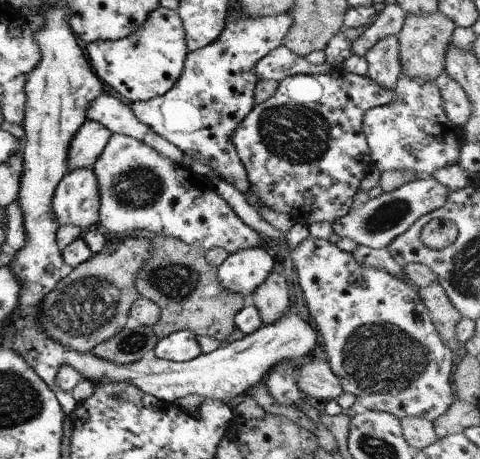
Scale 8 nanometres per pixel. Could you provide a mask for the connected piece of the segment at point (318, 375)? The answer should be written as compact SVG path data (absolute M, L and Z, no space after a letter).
M323 355L309 356L299 365L299 368L298 387L307 397L328 402L343 394L340 376L331 370L330 364Z

